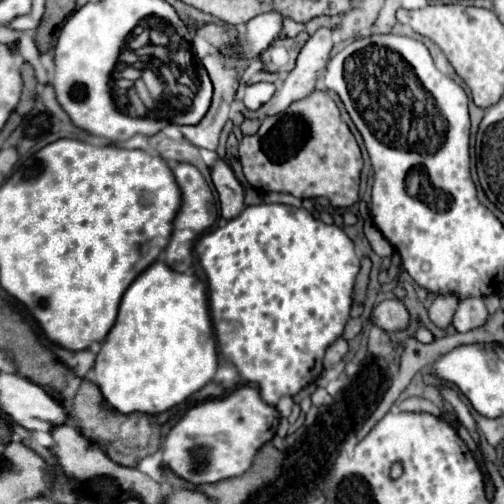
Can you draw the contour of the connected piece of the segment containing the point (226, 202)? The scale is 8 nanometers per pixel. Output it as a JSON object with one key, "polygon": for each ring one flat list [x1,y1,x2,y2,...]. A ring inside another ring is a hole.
{"polygon":[[218,160,212,166,212,182,220,196,222,218,232,220,232,218,240,216,240,212,244,210,244,188,236,180,232,168,224,160]]}

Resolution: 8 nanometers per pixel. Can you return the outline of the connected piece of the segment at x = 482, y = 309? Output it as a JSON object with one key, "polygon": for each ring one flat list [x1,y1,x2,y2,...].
{"polygon":[[468,298,458,304,452,324,458,332,470,332,474,328,484,326,488,322,488,316,488,308,480,298]]}

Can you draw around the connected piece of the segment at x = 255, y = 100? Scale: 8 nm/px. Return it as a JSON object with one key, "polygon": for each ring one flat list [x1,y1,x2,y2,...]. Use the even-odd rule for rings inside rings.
{"polygon":[[270,82,246,84,244,86,244,106,248,110,258,110,272,98,272,94,274,94,274,84]]}

